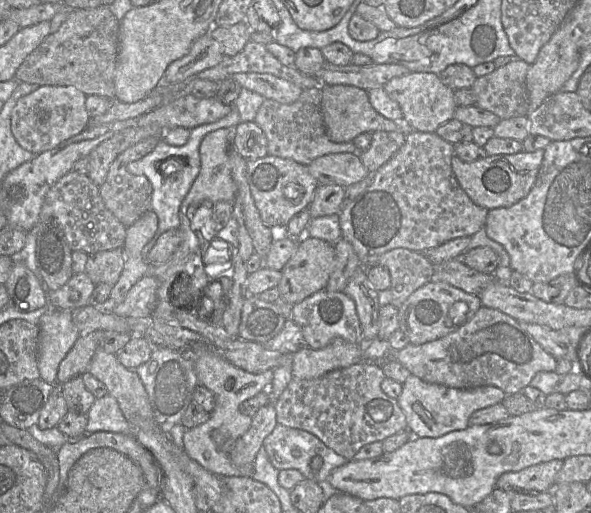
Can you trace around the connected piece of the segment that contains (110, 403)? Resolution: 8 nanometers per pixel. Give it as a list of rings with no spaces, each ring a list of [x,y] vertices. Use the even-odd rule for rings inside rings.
[[[109,394],[96,399],[86,415],[88,433],[98,431],[130,433],[130,424],[124,417],[118,401]]]

